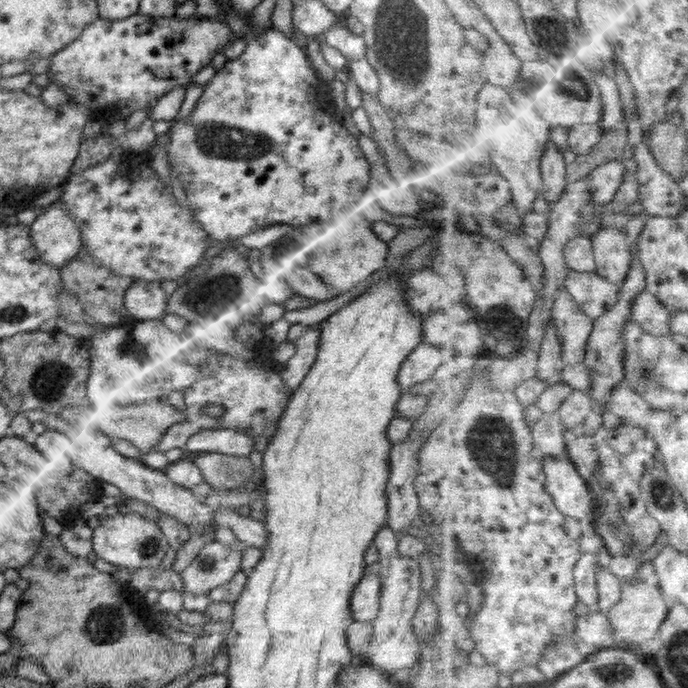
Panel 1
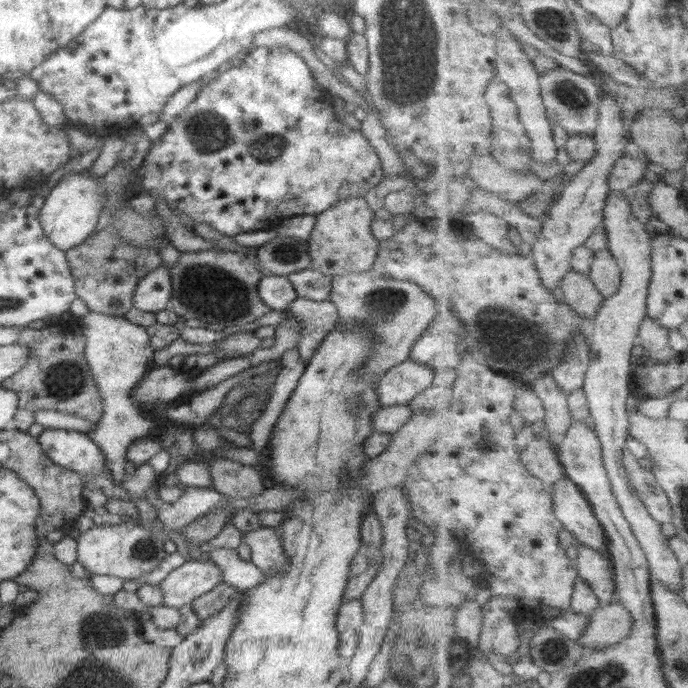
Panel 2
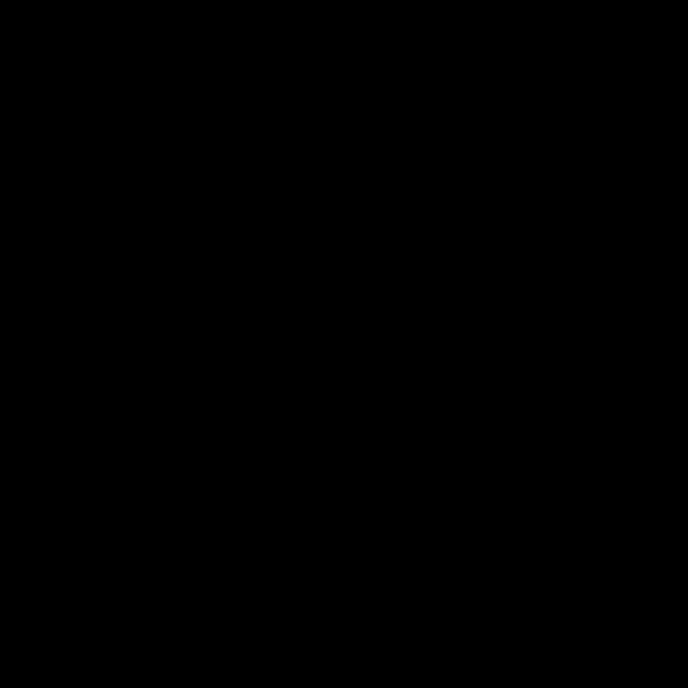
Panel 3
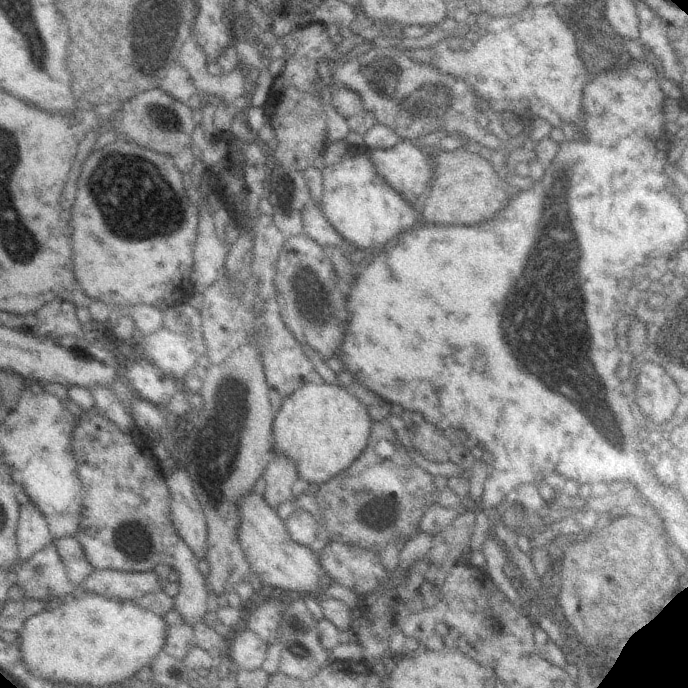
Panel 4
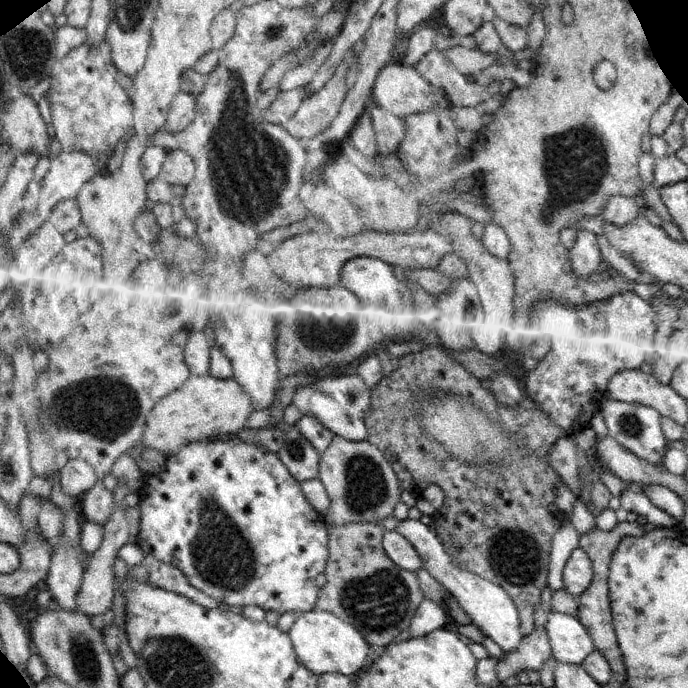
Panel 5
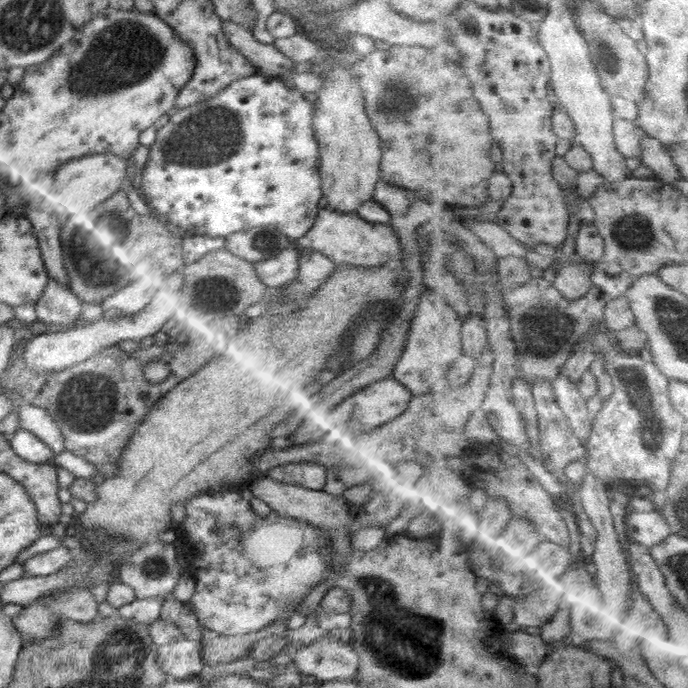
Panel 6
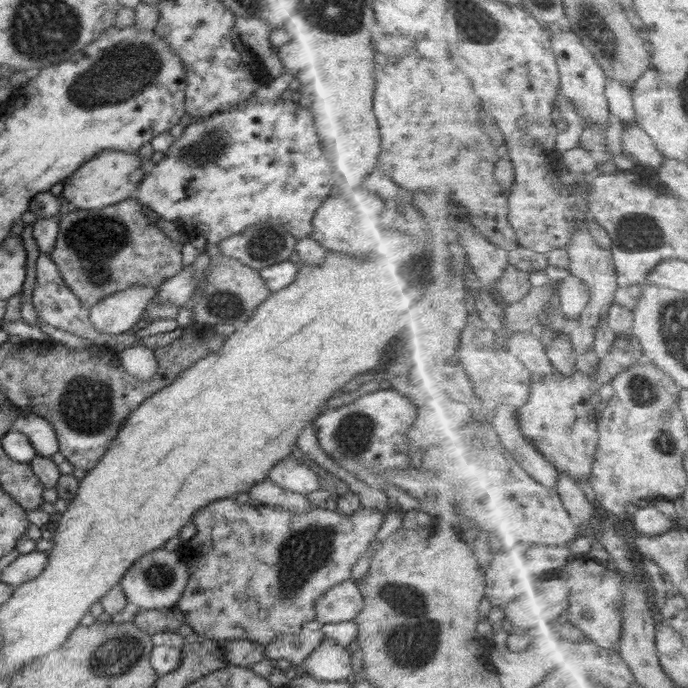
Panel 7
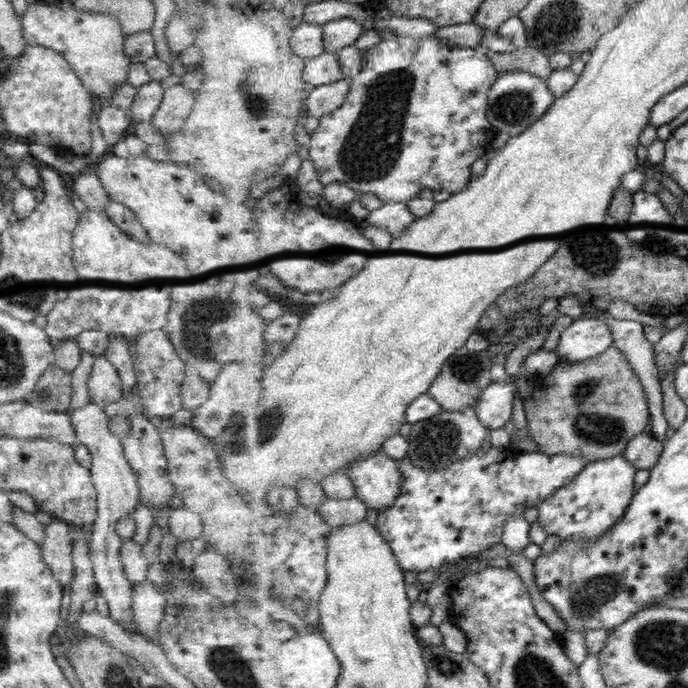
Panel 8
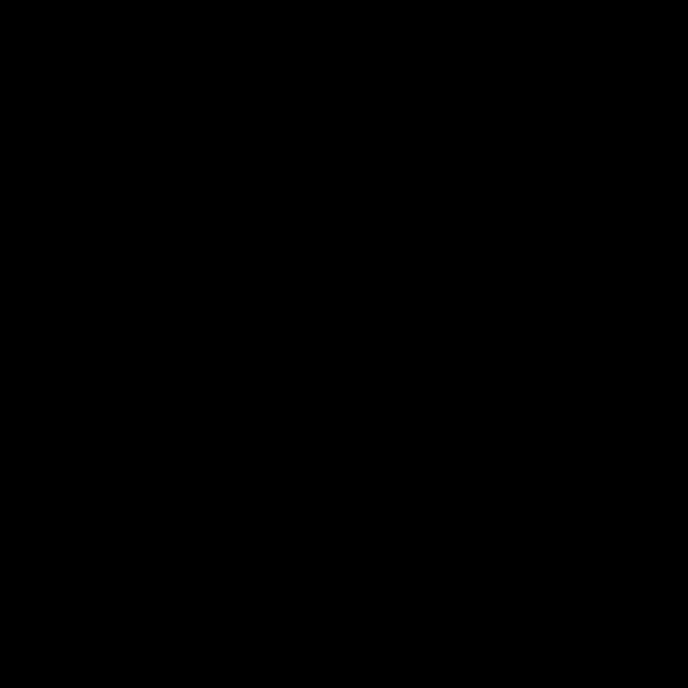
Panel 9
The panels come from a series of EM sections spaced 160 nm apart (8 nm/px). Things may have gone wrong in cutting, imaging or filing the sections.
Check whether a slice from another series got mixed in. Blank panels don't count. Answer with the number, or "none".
4

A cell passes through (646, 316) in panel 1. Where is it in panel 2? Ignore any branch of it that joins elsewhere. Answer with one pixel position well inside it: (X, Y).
(656, 339)

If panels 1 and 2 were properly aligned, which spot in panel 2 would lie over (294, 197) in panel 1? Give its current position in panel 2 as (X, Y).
(300, 193)

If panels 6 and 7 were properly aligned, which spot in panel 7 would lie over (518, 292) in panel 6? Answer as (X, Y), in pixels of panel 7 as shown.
(520, 290)

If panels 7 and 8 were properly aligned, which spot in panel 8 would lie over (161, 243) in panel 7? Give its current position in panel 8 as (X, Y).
(535, 425)

